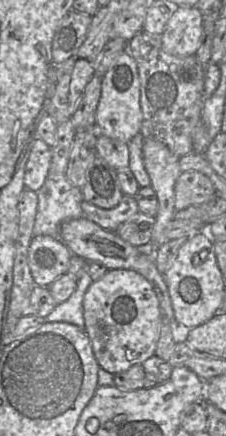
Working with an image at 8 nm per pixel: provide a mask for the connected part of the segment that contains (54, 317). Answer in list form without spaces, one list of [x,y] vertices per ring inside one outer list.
[[[84,272],[77,281],[73,294],[66,301],[57,304],[54,310],[45,317],[45,322],[67,322],[84,329],[83,299],[92,282],[88,272]]]

